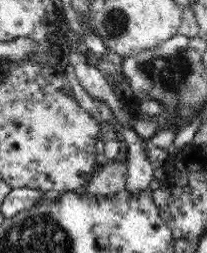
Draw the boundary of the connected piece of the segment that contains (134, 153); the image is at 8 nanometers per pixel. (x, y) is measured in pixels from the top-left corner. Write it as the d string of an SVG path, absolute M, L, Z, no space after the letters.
M132 127L121 129L119 134L124 148L128 148L128 156L122 156L127 157L124 159L128 169L126 188L129 191L147 189L154 170L147 158L147 140L137 136Z

